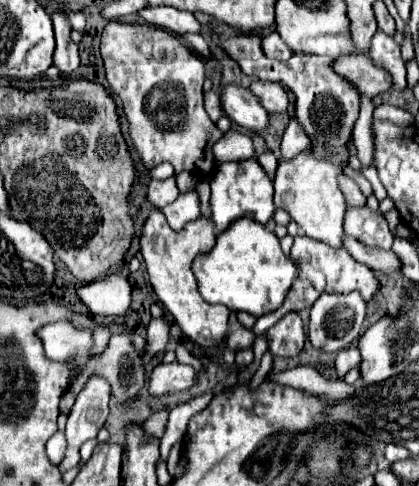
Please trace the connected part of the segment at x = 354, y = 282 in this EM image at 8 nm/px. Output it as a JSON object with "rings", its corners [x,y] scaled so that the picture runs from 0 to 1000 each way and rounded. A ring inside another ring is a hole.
{"rings":[[[706,486],[702,490],[702,506],[697,506],[697,519],[692,519],[692,531],[711,543],[711,572],[702,576],[697,593],[687,597],[683,605],[683,617],[678,626],[644,642],[644,646],[630,646],[611,658],[611,667],[597,675],[597,683],[606,683],[611,691],[630,687],[649,663],[659,663],[659,654],[673,654],[683,642],[716,642],[721,634],[740,634],[745,621],[768,605],[768,601],[797,601],[797,605],[835,605],[840,597],[854,597],[859,609],[869,613],[869,621],[878,626],[893,626],[897,621],[897,609],[907,601],[907,584],[902,584],[902,572],[893,568],[893,560],[850,539],[821,510],[783,510],[783,502],[764,502],[759,494],[735,494],[735,486]]]}

